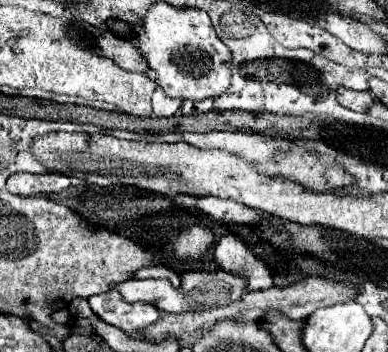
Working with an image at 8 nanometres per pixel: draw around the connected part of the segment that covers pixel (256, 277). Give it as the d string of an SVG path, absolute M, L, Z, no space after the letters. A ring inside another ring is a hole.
M227 235L217 243L213 251L213 259L219 265L219 269L235 275L245 275L247 291L261 291L265 287L273 287L273 279L265 263L257 259L253 251L249 251L233 235Z

